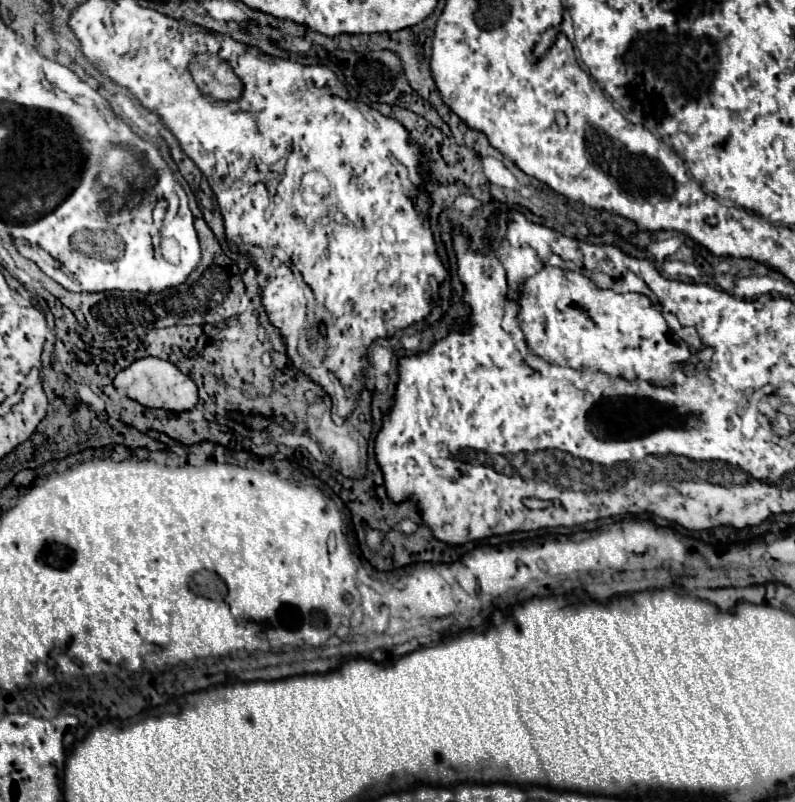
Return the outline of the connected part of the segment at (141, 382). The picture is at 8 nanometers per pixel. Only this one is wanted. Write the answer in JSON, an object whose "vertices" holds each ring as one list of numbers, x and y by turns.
{"vertices":[[160,358,136,360,132,366,122,370,114,378,114,386,124,388,132,400,138,400,146,408,164,408,164,410,184,412,184,410,192,410,198,402,196,384,186,374,182,374,172,362,166,362]]}

